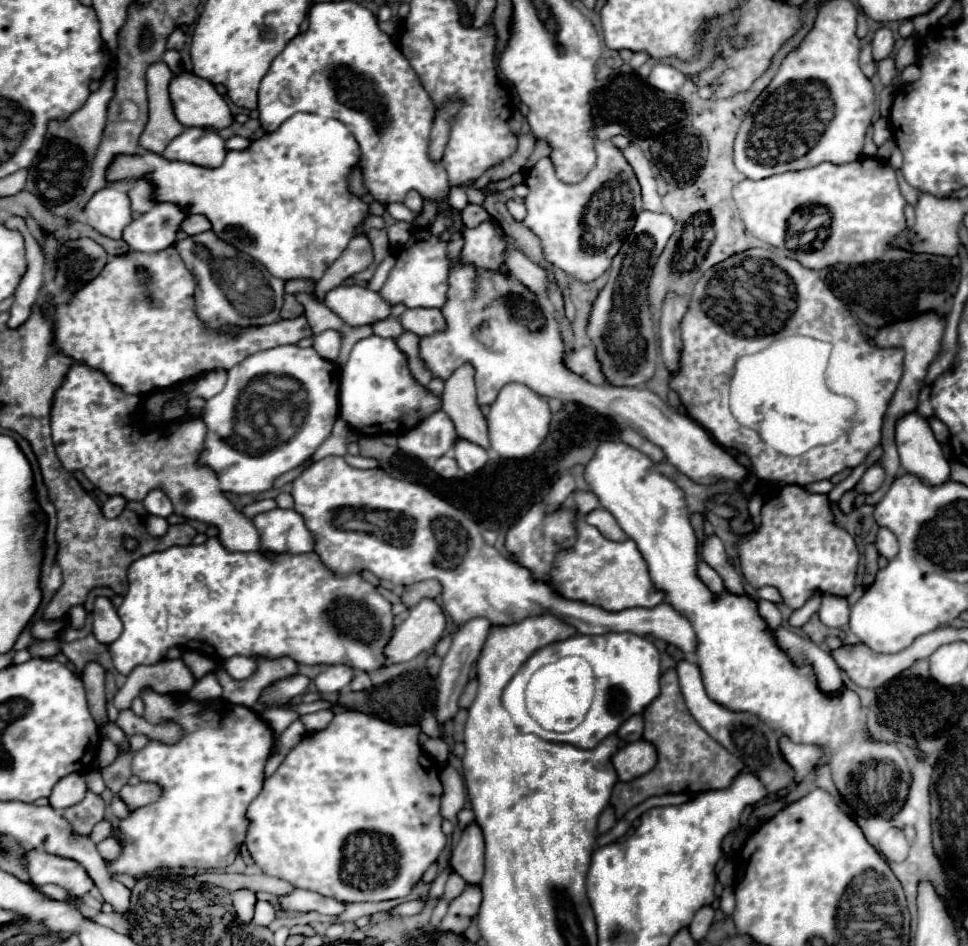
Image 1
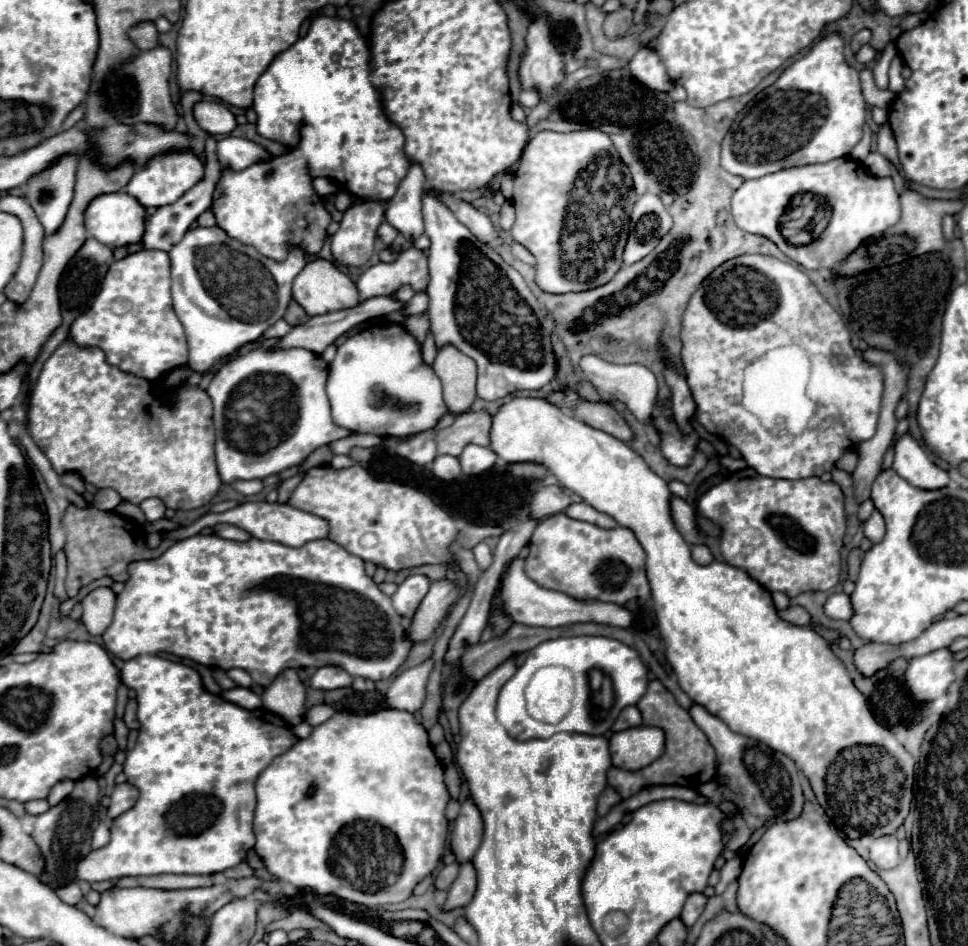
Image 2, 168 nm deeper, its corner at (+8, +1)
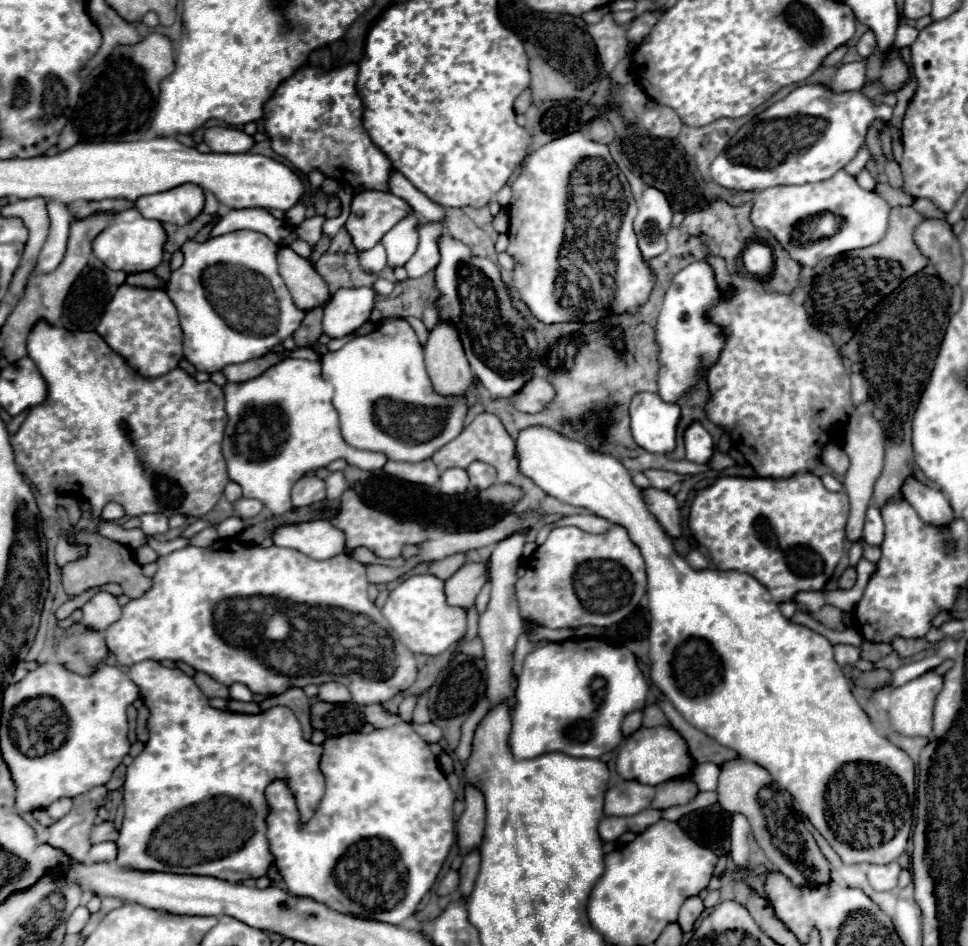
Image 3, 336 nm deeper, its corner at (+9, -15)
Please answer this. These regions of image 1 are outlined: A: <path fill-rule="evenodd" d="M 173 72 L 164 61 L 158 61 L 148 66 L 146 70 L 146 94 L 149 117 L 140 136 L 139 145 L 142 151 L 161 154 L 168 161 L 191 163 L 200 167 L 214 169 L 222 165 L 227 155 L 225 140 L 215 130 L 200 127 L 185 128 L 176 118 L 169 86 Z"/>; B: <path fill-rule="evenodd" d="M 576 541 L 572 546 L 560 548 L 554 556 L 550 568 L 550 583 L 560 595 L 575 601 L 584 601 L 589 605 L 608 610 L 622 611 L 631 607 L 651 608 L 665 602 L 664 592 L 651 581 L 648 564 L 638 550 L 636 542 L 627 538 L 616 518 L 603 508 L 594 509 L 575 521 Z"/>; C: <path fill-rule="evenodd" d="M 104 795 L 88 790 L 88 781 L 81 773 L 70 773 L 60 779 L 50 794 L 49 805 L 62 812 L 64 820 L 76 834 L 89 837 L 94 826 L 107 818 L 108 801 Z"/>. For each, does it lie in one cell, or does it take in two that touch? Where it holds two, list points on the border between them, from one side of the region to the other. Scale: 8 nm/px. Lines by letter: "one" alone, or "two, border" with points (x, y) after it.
A: two, border (185, 130), (176, 136), (163, 149), (161, 154)
B: two, border (582, 516), (609, 539), (623, 540), (626, 538)
C: two, border (87, 789), (79, 801), (67, 806), (62, 812)

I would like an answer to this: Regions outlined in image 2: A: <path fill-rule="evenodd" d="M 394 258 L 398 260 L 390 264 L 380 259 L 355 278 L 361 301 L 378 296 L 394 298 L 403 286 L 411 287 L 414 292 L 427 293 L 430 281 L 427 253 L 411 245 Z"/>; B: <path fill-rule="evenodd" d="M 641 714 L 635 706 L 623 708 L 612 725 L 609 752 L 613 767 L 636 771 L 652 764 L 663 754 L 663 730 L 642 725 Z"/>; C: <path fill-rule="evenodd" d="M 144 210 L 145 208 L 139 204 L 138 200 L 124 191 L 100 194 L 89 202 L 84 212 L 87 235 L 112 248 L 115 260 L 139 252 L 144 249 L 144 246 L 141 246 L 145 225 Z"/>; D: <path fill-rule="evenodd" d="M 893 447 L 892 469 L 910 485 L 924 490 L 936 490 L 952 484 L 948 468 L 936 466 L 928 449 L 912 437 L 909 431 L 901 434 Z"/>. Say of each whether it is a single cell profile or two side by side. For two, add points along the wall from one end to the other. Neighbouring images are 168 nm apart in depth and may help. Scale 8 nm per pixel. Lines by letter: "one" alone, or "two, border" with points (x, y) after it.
A: one
B: two, border (641, 725), (628, 727), (612, 733)
C: two, border (140, 243), (119, 245), (112, 248)
D: one

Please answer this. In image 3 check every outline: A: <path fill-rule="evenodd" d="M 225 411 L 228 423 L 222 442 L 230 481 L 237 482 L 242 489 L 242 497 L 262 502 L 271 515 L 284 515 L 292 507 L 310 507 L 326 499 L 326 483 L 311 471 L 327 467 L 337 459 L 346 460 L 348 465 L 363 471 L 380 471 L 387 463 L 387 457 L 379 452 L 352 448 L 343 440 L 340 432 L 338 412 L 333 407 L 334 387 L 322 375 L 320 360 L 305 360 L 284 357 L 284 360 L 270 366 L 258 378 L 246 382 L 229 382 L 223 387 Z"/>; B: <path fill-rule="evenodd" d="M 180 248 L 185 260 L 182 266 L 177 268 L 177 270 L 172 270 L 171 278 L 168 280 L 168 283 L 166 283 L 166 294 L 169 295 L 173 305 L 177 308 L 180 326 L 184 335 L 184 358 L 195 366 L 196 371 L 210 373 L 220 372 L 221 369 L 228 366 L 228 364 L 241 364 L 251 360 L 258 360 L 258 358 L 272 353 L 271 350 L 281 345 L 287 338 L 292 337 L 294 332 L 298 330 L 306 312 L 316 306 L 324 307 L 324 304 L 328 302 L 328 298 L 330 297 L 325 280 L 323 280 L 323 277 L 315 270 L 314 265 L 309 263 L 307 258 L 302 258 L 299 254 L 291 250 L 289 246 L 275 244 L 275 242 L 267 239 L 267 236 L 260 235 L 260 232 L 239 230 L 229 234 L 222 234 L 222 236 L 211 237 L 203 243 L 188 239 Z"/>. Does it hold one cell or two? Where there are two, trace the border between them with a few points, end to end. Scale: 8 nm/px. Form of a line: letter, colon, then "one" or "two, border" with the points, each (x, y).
A: two, border (308, 474), (303, 475), (292, 486), (289, 494), (292, 506)
B: two, border (279, 245), (275, 252), (278, 273), (293, 301), (305, 312)

